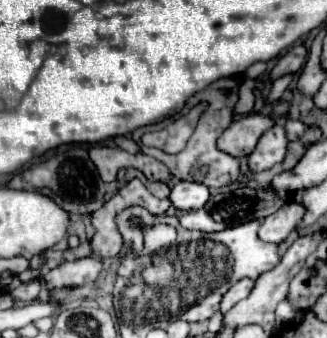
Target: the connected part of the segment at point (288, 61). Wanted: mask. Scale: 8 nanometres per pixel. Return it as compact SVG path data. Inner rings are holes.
M296 45L292 47L284 57L278 59L278 63L274 65L274 69L270 71L270 81L276 81L284 75L290 75L290 73L296 73L302 69L306 61L306 49L302 45Z

